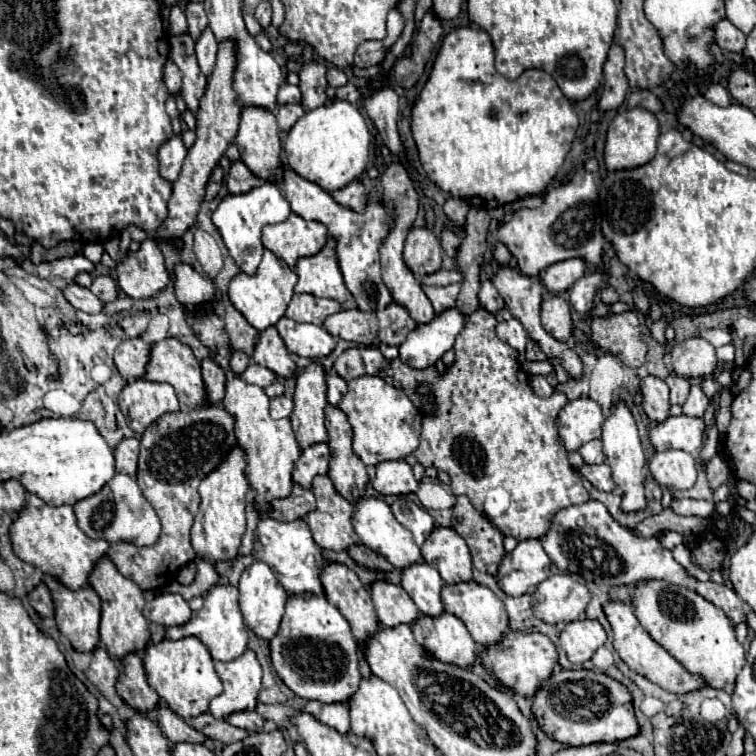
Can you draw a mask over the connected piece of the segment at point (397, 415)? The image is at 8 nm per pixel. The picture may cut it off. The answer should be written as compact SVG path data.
M357 377L349 381L349 391L339 403L353 427L353 451L367 465L375 467L381 461L401 461L419 447L421 411L413 405L405 391L389 385L381 377Z

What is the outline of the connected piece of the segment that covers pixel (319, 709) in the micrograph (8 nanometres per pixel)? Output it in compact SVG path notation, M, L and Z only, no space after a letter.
M307 701L307 705L301 707L301 711L313 713L321 723L341 731L349 733L351 723L349 723L349 709L345 703L321 703L321 701Z

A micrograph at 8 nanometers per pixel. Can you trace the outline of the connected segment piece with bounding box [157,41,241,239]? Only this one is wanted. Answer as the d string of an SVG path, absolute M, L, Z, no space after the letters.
M221 41L217 47L219 47L217 63L215 63L213 73L207 77L207 87L199 101L199 109L195 113L197 139L187 153L187 159L183 163L179 179L173 183L173 195L169 199L169 217L163 223L165 229L163 227L157 229L159 239L181 237L195 223L209 175L211 175L213 167L217 165L217 161L221 159L221 155L225 153L227 145L233 141L233 135L237 135L239 115L241 115L241 103L237 101L237 93L233 89L233 71L235 71L235 63L237 63L237 49L235 49L233 41Z

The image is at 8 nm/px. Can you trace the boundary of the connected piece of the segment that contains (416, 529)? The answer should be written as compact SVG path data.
M399 497L397 501L393 501L391 511L395 515L395 519L413 533L415 543L421 547L423 541L429 537L429 533L435 529L435 519L423 509L419 507L415 501L409 501L405 497Z

